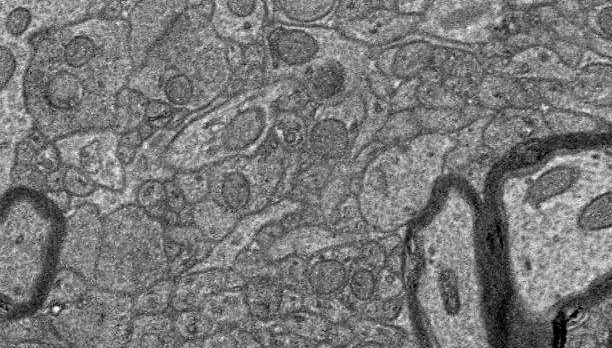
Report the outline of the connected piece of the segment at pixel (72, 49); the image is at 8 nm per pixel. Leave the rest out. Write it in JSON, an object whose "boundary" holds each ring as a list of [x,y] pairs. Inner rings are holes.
{"boundary":[[[88,16],[84,20],[57,29],[50,29],[33,37],[34,54],[24,77],[24,93],[26,108],[35,121],[35,128],[47,143],[78,131],[89,129],[109,129],[112,127],[117,113],[117,96],[126,87],[128,78],[134,71],[129,48],[130,24],[121,18],[105,18]],[[58,73],[74,75],[83,86],[83,98],[75,106],[63,109],[52,105],[46,97],[48,83]]]}

